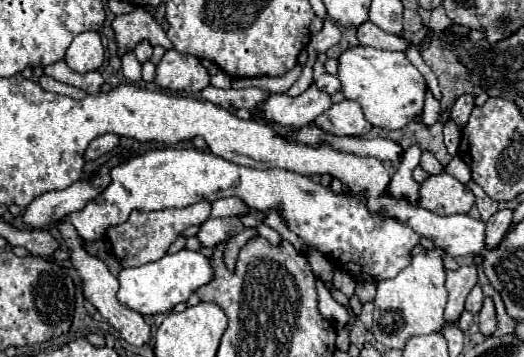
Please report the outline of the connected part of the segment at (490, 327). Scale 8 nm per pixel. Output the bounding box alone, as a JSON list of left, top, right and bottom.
[479,299,497,337]

